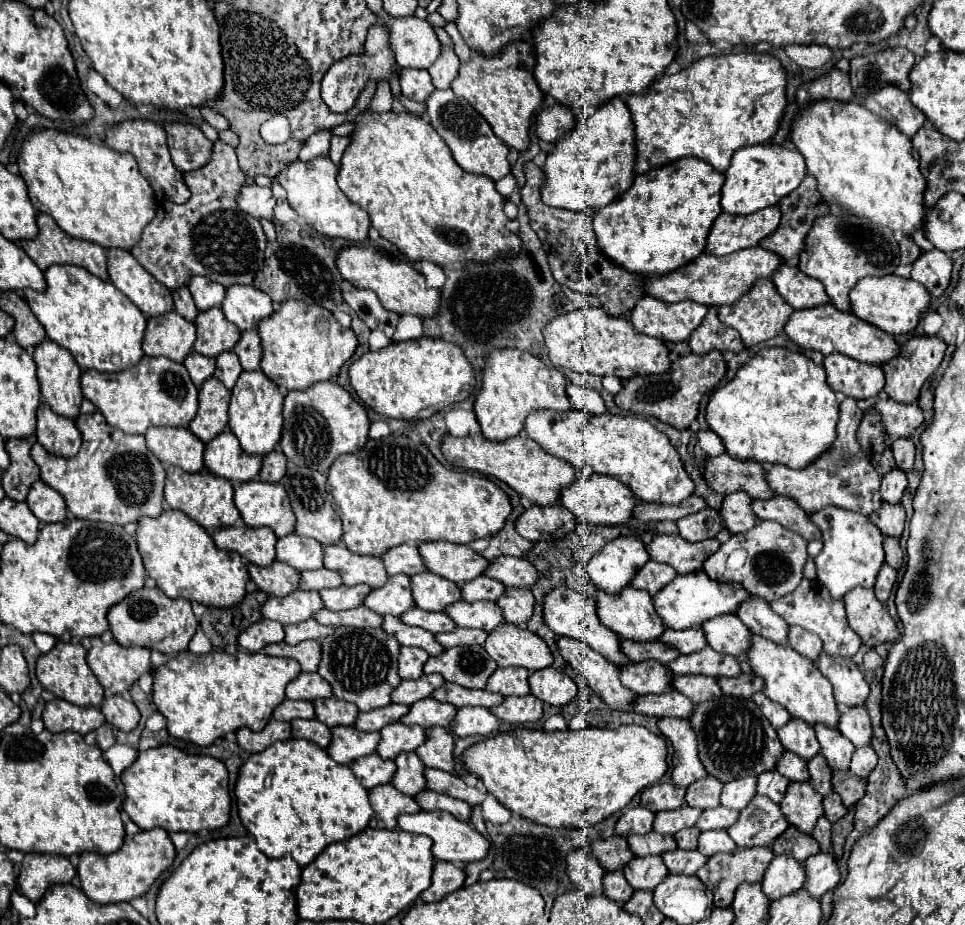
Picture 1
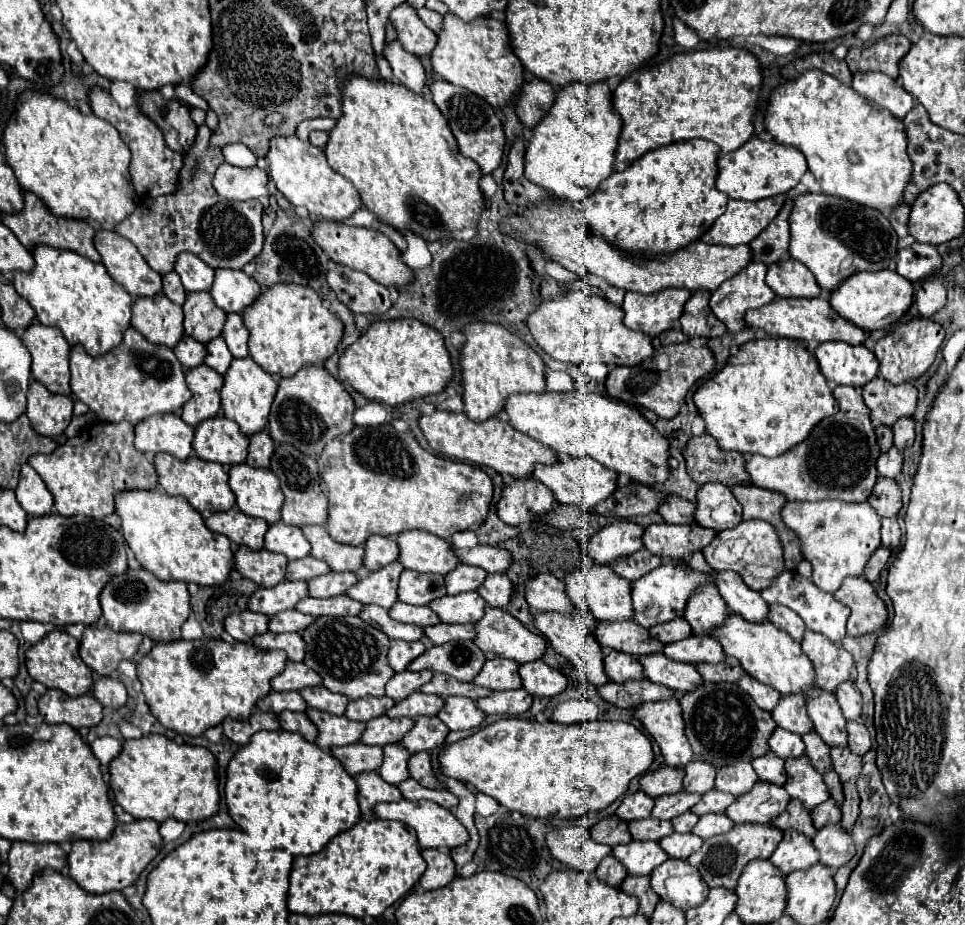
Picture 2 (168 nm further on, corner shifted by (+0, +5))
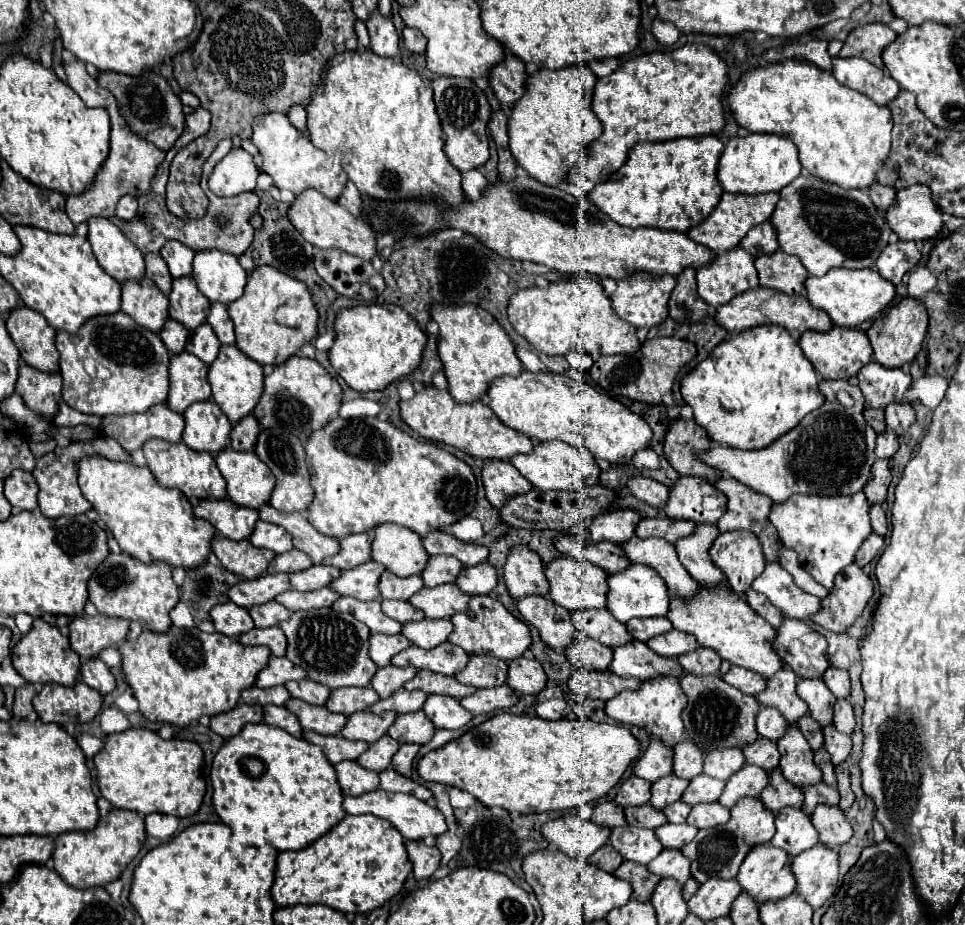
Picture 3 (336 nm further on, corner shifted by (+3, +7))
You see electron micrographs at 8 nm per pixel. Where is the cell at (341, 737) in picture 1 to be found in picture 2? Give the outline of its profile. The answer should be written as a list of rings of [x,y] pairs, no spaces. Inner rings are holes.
[[[305,709],[307,717],[315,723],[317,727],[317,739],[315,743],[321,749],[331,749],[333,745],[351,745],[355,741],[359,741],[359,735],[363,733],[365,723],[359,721],[351,721],[345,715],[331,715],[319,709]]]

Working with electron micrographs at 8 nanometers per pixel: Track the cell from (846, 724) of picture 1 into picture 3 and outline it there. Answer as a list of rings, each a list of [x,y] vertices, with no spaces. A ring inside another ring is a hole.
[[[830,667],[830,669],[824,673],[822,679],[824,679],[824,683],[828,685],[828,689],[834,693],[836,699],[848,699],[848,697],[850,697],[852,687],[850,687],[850,679],[848,679],[848,671]]]

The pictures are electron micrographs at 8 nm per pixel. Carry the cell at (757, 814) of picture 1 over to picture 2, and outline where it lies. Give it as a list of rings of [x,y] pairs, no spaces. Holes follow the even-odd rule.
[[[757,781],[745,795],[739,795],[725,813],[733,823],[771,823],[773,817],[783,813],[789,799],[781,785]]]

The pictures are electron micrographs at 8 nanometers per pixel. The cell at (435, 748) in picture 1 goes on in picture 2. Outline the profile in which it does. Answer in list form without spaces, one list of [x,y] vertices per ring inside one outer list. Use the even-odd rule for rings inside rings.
[[[417,717],[415,725],[411,727],[409,733],[401,739],[401,745],[409,753],[419,753],[419,751],[433,751],[435,747],[441,747],[449,729],[447,725],[441,723],[439,717]]]

